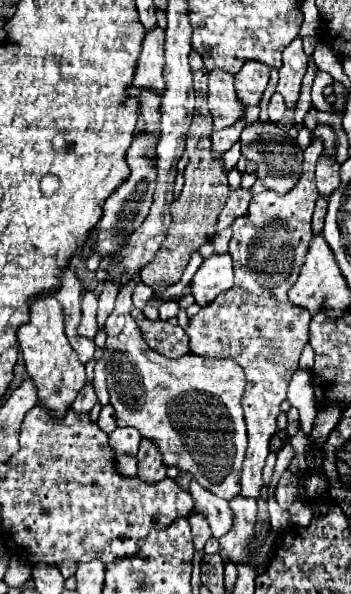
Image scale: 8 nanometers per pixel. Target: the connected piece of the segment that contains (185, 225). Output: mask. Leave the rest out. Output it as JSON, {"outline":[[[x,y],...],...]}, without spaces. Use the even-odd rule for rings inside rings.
{"outline":[[[210,114],[192,120],[192,126],[188,130],[188,140],[186,140],[188,166],[184,170],[184,178],[186,178],[184,190],[170,206],[172,224],[170,224],[166,240],[162,242],[156,258],[148,266],[144,266],[140,272],[140,280],[146,286],[150,286],[152,290],[164,290],[180,280],[190,254],[214,236],[216,218],[230,194],[228,180],[222,170],[222,160],[220,158],[214,160],[214,156],[212,156],[210,134],[212,134],[212,116]]]}

